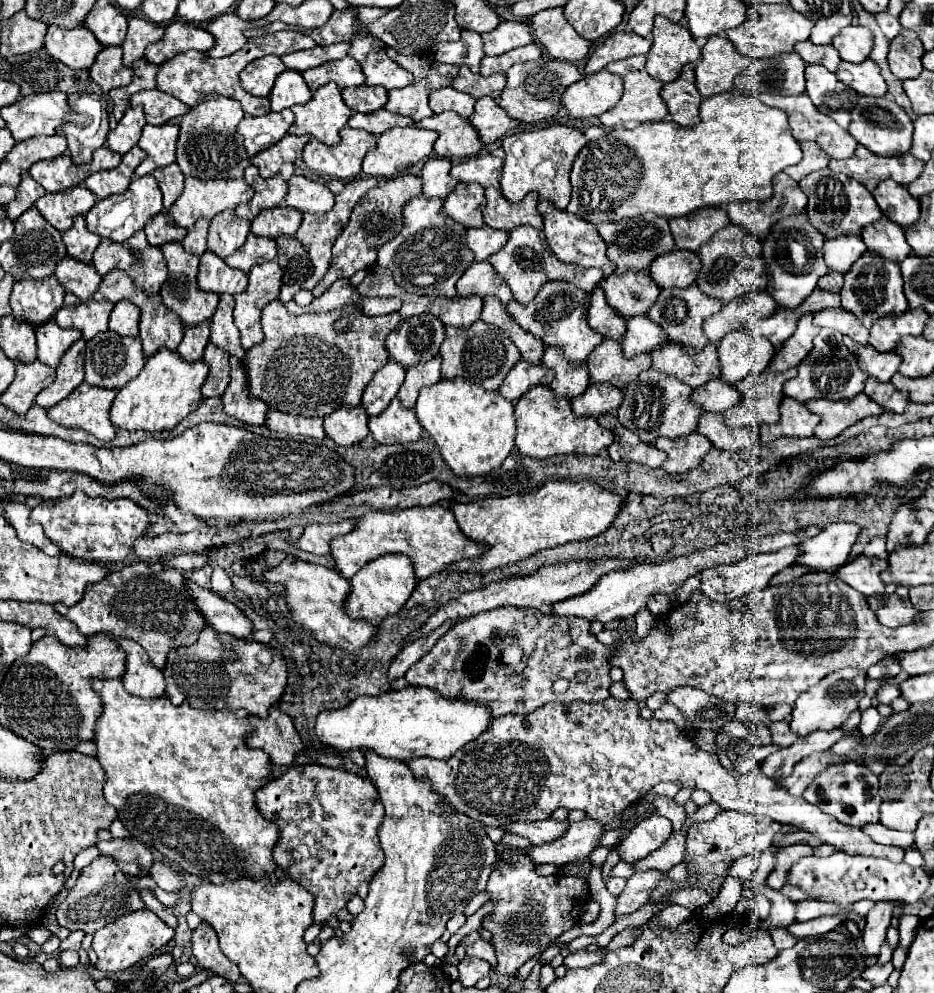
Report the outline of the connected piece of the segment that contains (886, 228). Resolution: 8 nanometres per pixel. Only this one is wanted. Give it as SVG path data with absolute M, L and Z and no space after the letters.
M883 217L877 223L871 223L863 229L863 241L869 251L877 253L883 259L891 261L903 261L907 255L911 255L911 247L905 241L905 233L899 225L891 223L891 219Z

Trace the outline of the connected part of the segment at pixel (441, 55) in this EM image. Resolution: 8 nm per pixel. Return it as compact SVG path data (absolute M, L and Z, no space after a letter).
M463 29L457 43L439 43L435 51L435 61L451 65L467 65L473 73L479 73L479 63L483 59L483 39L479 33Z

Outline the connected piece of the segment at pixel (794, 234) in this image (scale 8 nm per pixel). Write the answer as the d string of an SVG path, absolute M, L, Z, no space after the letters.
M805 213L783 217L771 227L767 239L763 241L763 256L762 242L759 240L759 243L761 243L761 259L765 261L765 267L767 267L767 289L765 291L781 307L801 305L805 297L809 297L813 289L817 287L819 277L823 277L829 271L823 261L825 237L815 227L811 227Z

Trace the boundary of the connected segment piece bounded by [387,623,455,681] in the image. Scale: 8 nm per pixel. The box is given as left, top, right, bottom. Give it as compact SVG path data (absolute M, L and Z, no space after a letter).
M443 623L441 627L437 627L435 631L431 631L431 635L423 635L423 637L411 641L411 643L393 659L393 663L391 663L389 671L387 671L387 677L389 677L391 681L397 681L399 677L403 677L403 675L407 673L407 669L409 669L413 663L417 663L423 655L427 655L427 653L433 649L433 645L439 641L439 637L443 637L453 625L455 625L455 623Z

